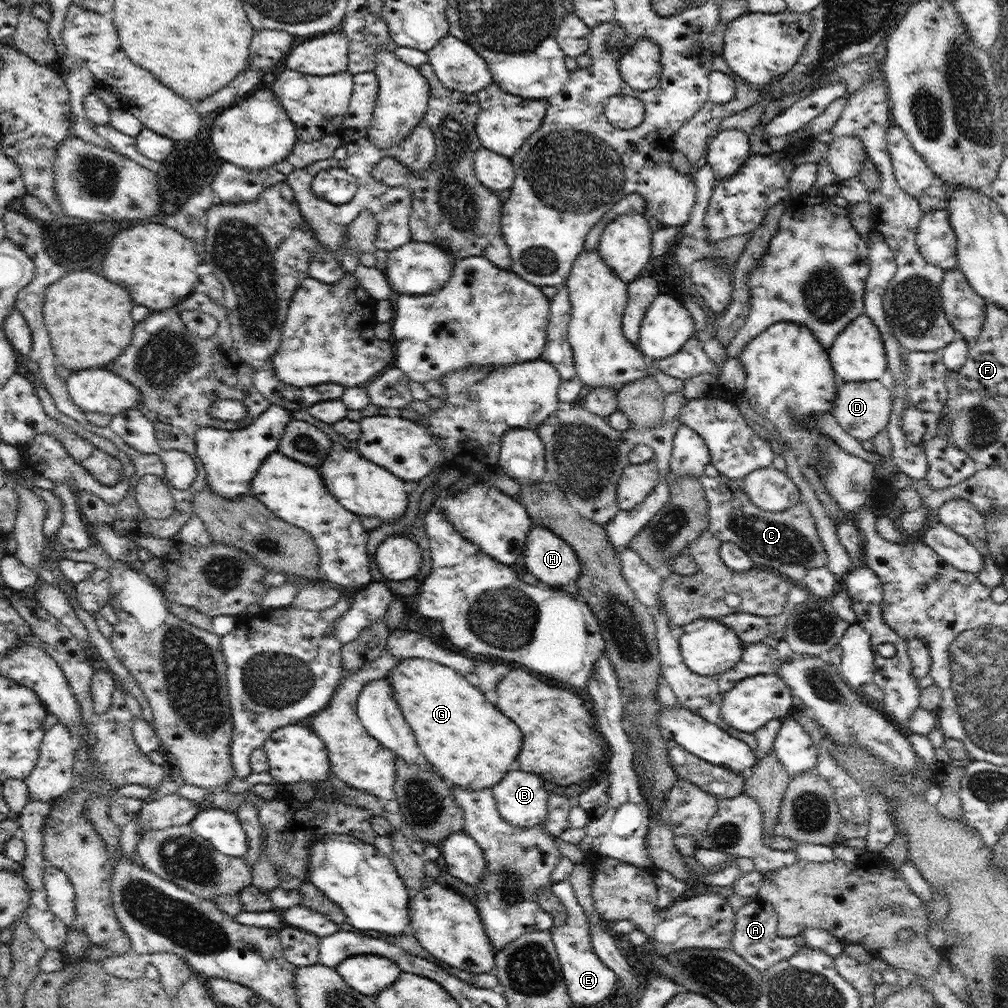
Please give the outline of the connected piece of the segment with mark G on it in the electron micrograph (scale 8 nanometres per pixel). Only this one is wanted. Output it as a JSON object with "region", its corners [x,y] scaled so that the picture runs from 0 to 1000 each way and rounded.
{"region":[[[403,653],[397,655],[383,672],[389,678],[391,691],[410,724],[417,746],[446,781],[455,781],[464,786],[488,783],[504,767],[506,758],[514,754],[520,734],[516,722],[496,704],[492,704],[490,698],[482,696],[482,689],[452,665],[423,653]]]}

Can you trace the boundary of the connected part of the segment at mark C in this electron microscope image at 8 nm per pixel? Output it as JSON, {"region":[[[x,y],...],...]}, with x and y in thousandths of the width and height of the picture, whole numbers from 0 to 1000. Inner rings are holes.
{"region":[[[699,469],[693,474],[702,500],[704,520],[702,526],[715,538],[726,538],[734,542],[746,555],[748,562],[770,566],[775,571],[782,573],[787,579],[794,579],[806,563],[819,563],[821,564],[821,550],[813,538],[810,516],[804,510],[800,500],[790,499],[778,507],[766,508],[748,501],[739,489],[736,475],[725,475],[718,471],[708,474]]]}

